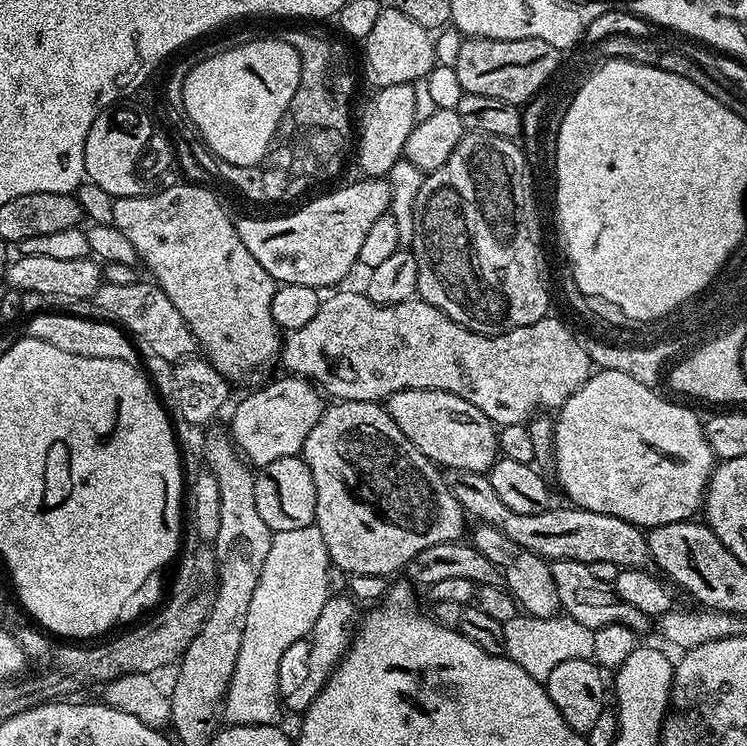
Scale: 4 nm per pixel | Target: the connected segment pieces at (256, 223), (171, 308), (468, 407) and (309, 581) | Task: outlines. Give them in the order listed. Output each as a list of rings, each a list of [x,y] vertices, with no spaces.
[[[359,179],[353,184],[346,185],[345,188],[336,188],[325,196],[314,197],[309,204],[302,205],[297,212],[292,212],[289,216],[272,216],[269,220],[259,220],[256,216],[237,219],[236,233],[238,238],[242,238],[242,246],[246,246],[250,254],[254,254],[258,266],[262,266],[262,270],[266,270],[266,274],[270,274],[270,278],[276,281],[277,285],[293,284],[310,286],[317,290],[331,289],[336,286],[331,284],[346,279],[348,271],[354,266],[357,267],[362,241],[366,239],[370,226],[374,226],[374,222],[384,216],[391,206],[391,186],[387,179]]]
[[[155,282],[147,283],[124,286],[101,283],[94,297],[94,304],[100,307],[99,315],[105,321],[123,329],[144,356],[154,354],[157,358],[166,358],[173,362],[191,357],[197,351],[198,345],[187,322],[182,318],[182,314],[178,314],[174,302],[166,298],[166,294]]]
[[[398,390],[386,401],[390,418],[394,418],[394,426],[426,454],[432,463],[447,470],[474,470],[487,473],[496,463],[500,452],[497,440],[498,428],[478,406],[466,402],[466,398],[458,398],[458,394],[450,394],[442,390]]]
[[[315,524],[302,530],[282,530],[272,533],[270,554],[262,566],[250,610],[246,614],[246,630],[238,650],[238,662],[224,693],[222,716],[229,725],[276,724],[282,713],[280,698],[280,663],[282,654],[294,646],[318,622],[322,606],[330,595],[328,589],[330,561],[326,538]]]

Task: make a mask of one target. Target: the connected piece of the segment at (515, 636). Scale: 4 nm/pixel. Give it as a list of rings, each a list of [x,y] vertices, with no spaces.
[[[517,613],[503,626],[505,655],[517,662],[532,678],[545,683],[555,666],[561,662],[592,659],[595,629],[586,627],[567,614],[558,614],[550,619],[539,619],[525,613]]]

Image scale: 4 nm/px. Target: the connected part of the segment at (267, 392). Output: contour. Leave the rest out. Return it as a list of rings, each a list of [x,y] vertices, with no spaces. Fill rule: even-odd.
[[[284,374],[281,380],[274,380],[249,391],[252,393],[232,412],[230,439],[240,456],[252,466],[269,464],[277,458],[300,456],[306,434],[314,430],[326,407],[325,397],[311,380],[295,374]]]

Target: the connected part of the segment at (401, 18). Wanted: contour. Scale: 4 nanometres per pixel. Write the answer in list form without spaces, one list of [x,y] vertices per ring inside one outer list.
[[[394,6],[381,7],[374,27],[362,41],[364,48],[364,76],[372,83],[373,89],[399,84],[413,85],[416,80],[423,80],[433,68],[437,67],[436,48],[432,45],[433,33],[418,26]]]

